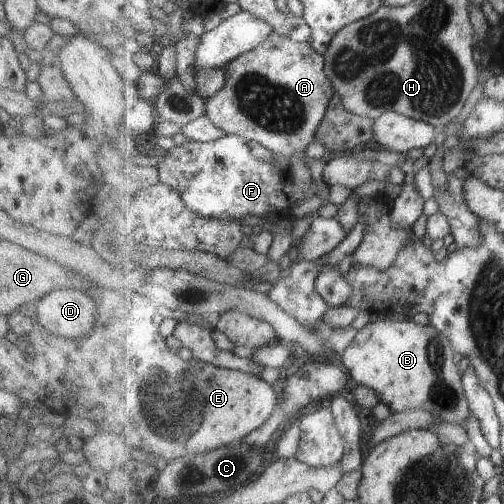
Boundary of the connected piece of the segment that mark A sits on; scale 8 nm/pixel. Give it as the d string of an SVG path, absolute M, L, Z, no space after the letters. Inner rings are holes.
M273 32L257 48L238 56L223 67L227 73L227 84L207 100L206 114L227 135L239 135L247 141L255 140L275 156L299 156L309 165L313 159L307 156L305 150L316 140L318 126L322 124L330 102L337 94L325 68L326 58L310 43L298 43Z

